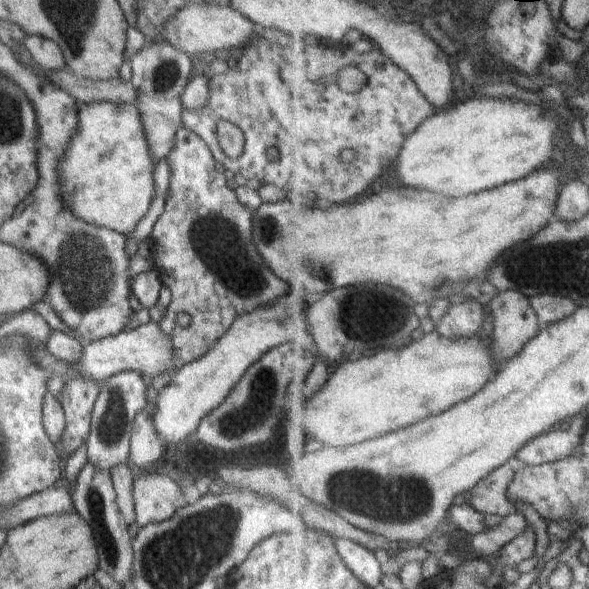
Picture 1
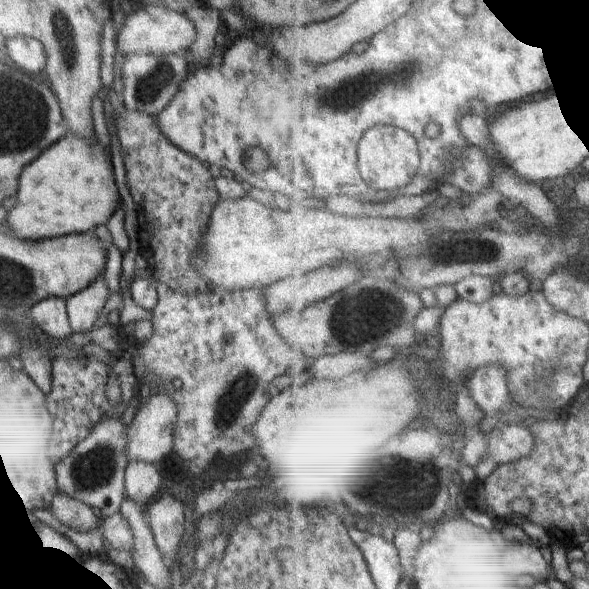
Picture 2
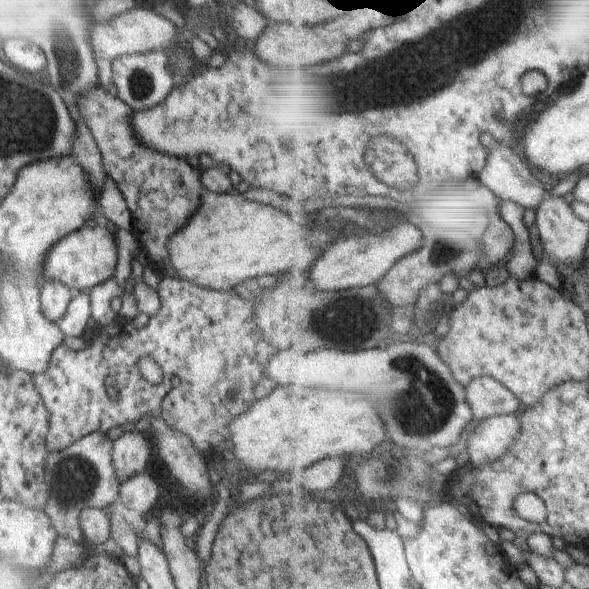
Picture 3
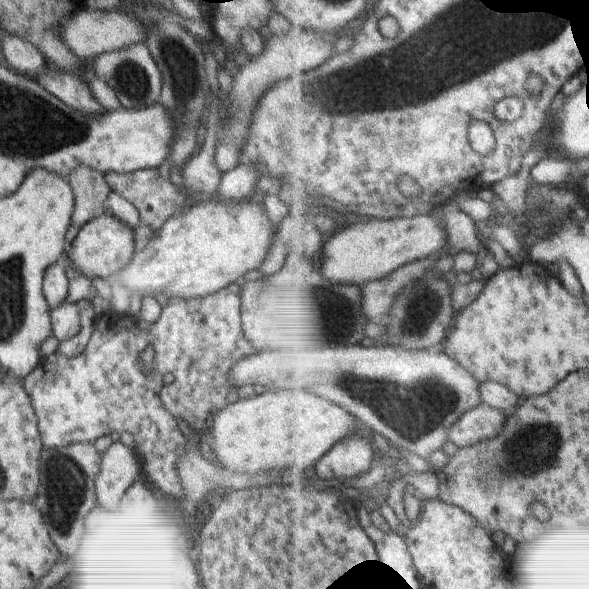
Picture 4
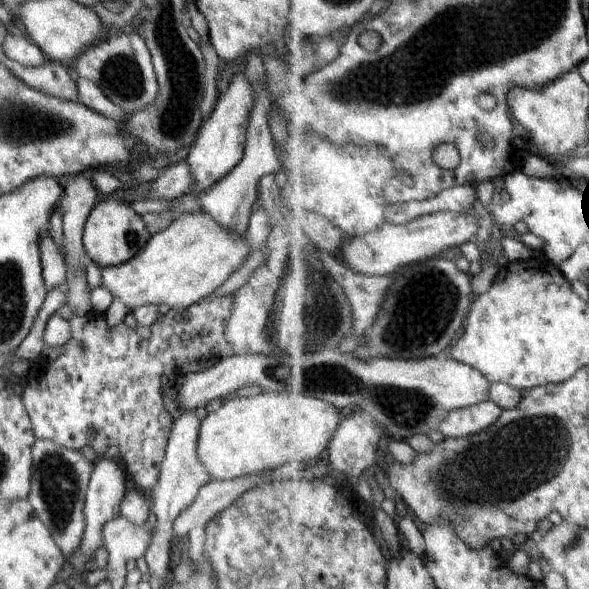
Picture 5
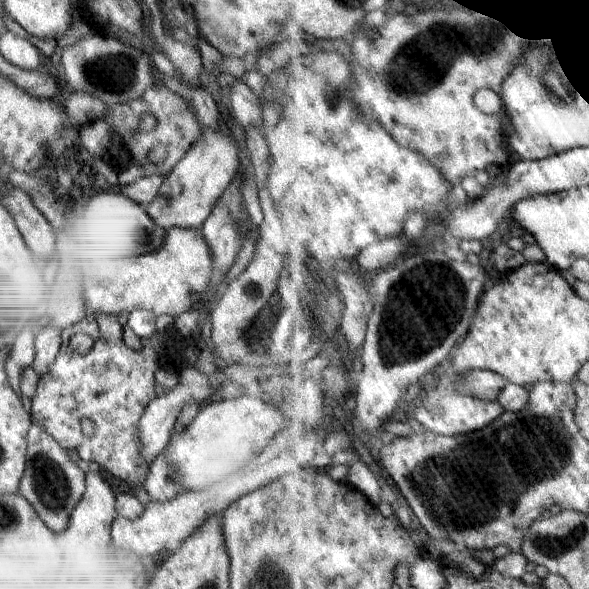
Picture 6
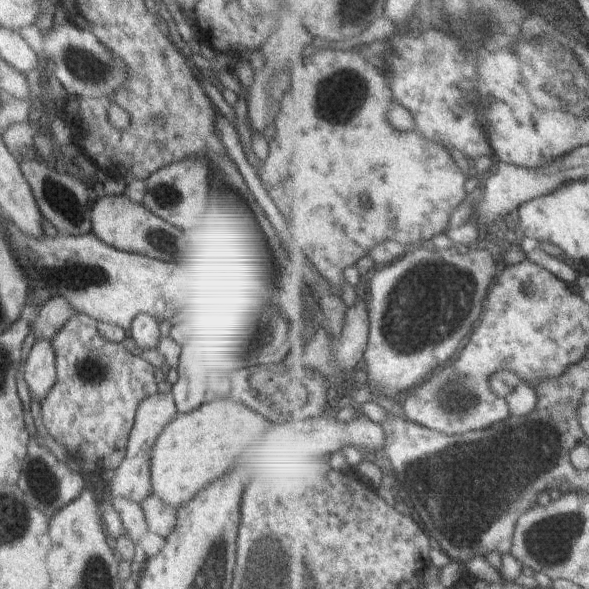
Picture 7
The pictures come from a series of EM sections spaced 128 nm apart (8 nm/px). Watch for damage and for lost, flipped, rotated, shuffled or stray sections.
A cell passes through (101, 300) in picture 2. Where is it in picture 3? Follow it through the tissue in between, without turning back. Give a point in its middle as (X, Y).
(74, 325)

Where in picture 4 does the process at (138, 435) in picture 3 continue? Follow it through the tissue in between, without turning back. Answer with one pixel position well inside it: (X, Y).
(120, 466)

